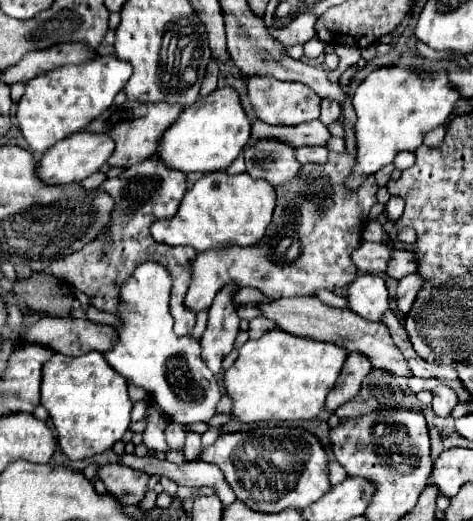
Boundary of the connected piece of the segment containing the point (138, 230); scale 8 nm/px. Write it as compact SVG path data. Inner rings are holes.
M151 157L141 161L139 165L127 167L119 177L107 179L101 185L101 189L115 197L111 227L103 231L93 243L85 245L81 251L57 259L51 265L53 275L67 281L69 285L83 291L85 295L89 295L93 307L97 307L99 311L117 313L121 307L119 289L123 281L127 281L127 277L131 277L141 263L157 261L169 271L173 279L169 311L175 319L175 333L177 335L191 333L195 327L195 311L187 309L183 299L191 283L191 265L197 253L195 249L177 249L165 243L157 243L153 241L149 231L157 219L167 219L177 213L181 205L181 197L187 193L187 175L177 169L169 169L159 157Z

